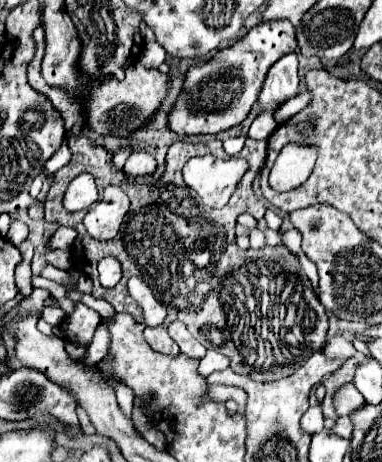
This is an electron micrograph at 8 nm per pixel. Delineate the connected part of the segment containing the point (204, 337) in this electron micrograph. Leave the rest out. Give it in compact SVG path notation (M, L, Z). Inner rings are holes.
M41 26L33 32L33 40L35 40L35 56L27 68L29 84L35 90L43 92L61 112L71 140L69 142L71 160L55 174L55 180L45 200L45 218L55 220L61 226L77 228L79 238L73 246L71 262L75 256L75 268L83 270L93 278L95 286L91 294L95 298L107 300L115 308L115 312L127 312L137 322L143 322L143 312L139 304L127 292L127 280L131 276L139 276L153 290L153 296L167 308L167 318L161 326L143 330L147 344L161 354L179 352L179 346L167 334L167 326L173 320L181 320L187 326L187 330L193 332L193 336L205 348L217 350L227 358L231 358L231 370L245 374L251 380L279 380L295 372L299 366L303 366L307 356L319 352L325 346L329 318L327 310L321 306L321 302L313 292L311 280L301 270L299 258L287 246L265 246L261 250L245 250L247 256L243 256L243 250L235 244L235 238L231 236L231 222L237 224L239 214L247 212L253 214L255 218L263 218L265 206L253 198L251 182L267 158L267 142L253 142L247 138L245 148L241 150L241 158L247 160L249 170L245 172L243 180L237 184L235 194L231 196L231 204L221 210L211 210L211 214L195 214L195 200L189 196L187 184L183 184L181 164L185 164L193 156L223 154L221 140L211 140L205 144L187 142L187 140L173 142L167 152L165 166L159 168L155 176L139 180L123 176L123 172L111 164L111 154L103 146L97 146L95 142L83 136L81 132L83 114L79 112L79 104L75 104L75 100L67 100L67 92L59 92L59 88L43 84L41 58L45 50L45 34ZM83 172L95 176L97 188L107 188L111 184L121 186L131 200L129 216L125 218L119 234L113 240L97 242L87 234L83 226L85 210L67 212L63 208L63 194L69 184L59 186L55 182L71 182ZM105 256L117 258L123 266L123 278L111 290L99 284L99 274L97 274L97 264ZM189 262L193 264L191 278L189 278ZM299 306L301 306L301 320L297 320Z

